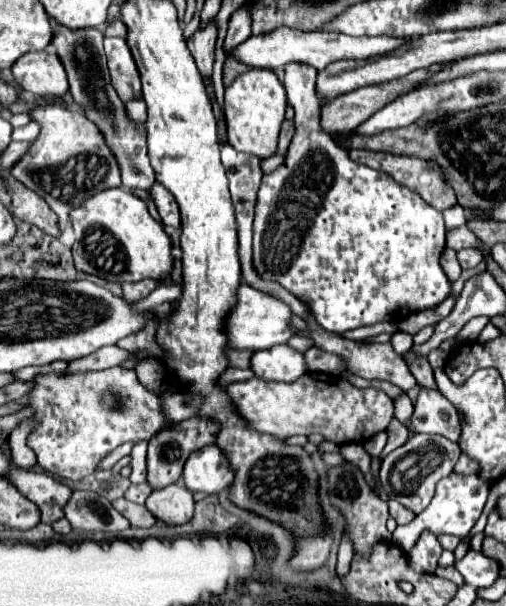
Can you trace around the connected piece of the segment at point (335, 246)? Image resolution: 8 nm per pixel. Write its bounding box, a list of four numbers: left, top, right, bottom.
[253,64,451,334]

